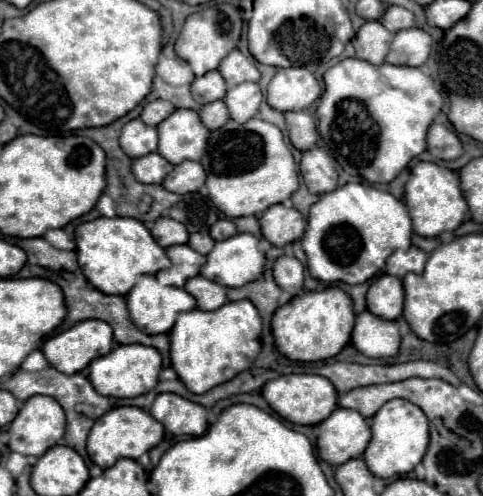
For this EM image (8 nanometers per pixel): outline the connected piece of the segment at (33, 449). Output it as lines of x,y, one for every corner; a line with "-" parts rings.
32,396
24,402
18,416
8,426
8,448
18,454
32,454
42,456
50,446
56,446
58,440
64,436
66,428
66,414
62,406
50,396

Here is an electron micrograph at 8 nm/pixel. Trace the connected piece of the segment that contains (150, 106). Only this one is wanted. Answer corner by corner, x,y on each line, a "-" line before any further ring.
154,100
154,102
148,102
140,114
140,118
148,124
148,126
158,126
162,120
166,120
176,108
166,102
166,100

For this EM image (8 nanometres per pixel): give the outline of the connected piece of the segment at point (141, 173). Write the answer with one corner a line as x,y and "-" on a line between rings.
158,152
132,160
132,172
134,172
136,180
140,180
144,184
162,184
162,180
166,178
166,174
170,174
172,168
174,166
170,162
166,162

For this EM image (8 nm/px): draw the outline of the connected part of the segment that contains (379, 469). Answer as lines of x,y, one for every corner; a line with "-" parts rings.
390,400
386,402
374,416
372,416
372,440
368,444
368,448
364,450
364,462
370,466
370,472
378,478
392,478
396,474
406,474
406,472
412,472
416,468
416,464
420,464
422,456
426,454
426,448
428,448
428,418
426,414
414,406
412,402
406,402
406,400

